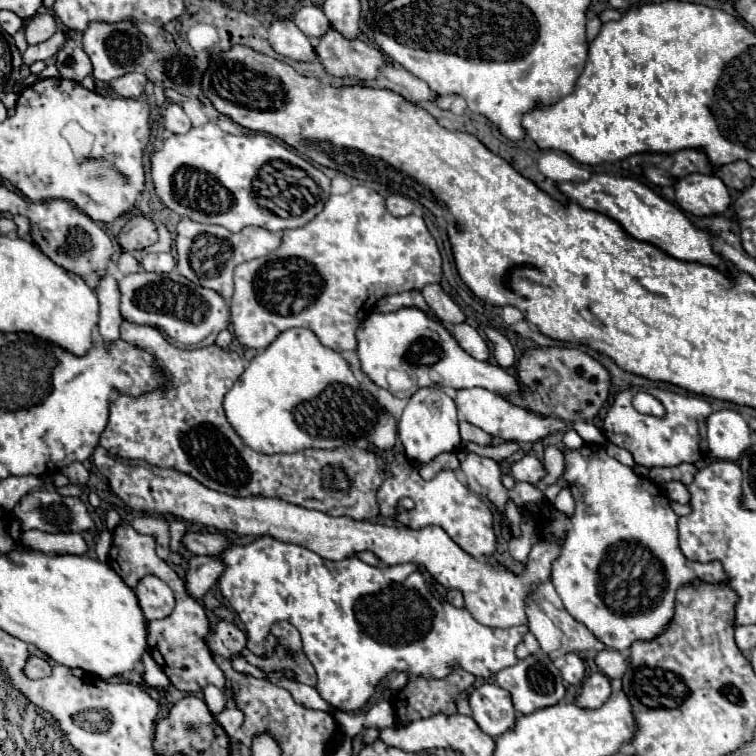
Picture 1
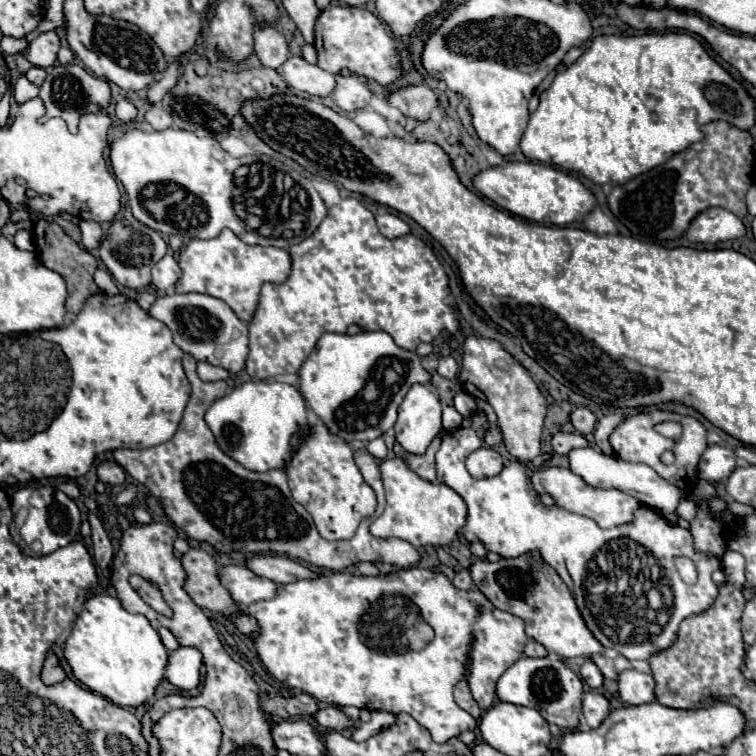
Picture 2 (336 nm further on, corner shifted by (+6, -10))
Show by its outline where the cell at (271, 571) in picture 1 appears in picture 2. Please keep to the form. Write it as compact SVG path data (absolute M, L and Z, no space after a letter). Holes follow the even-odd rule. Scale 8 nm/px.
M419 566L403 568L377 578L331 572L319 574L315 580L279 584L275 598L241 606L239 612L249 612L257 618L261 634L253 644L261 662L277 680L333 706L387 710L391 714L407 712L421 726L425 726L437 742L445 742L459 732L475 730L477 726L475 718L461 710L453 700L453 688L457 682L467 678L477 704L483 708L493 706L495 684L499 676L523 656L523 646L527 642L523 630L525 624L521 618L497 610L479 590L459 590L443 574L435 574ZM405 598L413 600L423 620L435 630L435 638L425 646L425 652L413 652L405 648Z

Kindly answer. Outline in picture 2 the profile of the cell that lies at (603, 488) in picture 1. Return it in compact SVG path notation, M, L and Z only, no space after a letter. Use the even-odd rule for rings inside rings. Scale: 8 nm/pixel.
M461 426L453 432L447 432L443 436L441 448L435 454L437 462L437 478L445 482L449 488L453 488L467 504L467 522L463 526L463 536L469 542L481 540L491 552L497 552L503 558L519 558L527 552L539 552L541 558L555 568L555 572L563 578L569 592L577 600L577 608L591 630L591 634L609 650L619 652L621 656L629 660L647 660L653 652L665 650L673 640L677 638L677 628L683 618L703 612L713 604L717 598L717 584L711 580L713 570L721 568L721 562L717 558L707 558L705 554L699 554L693 550L693 538L689 530L669 524L657 510L649 506L639 506L635 510L635 520L603 530L599 524L587 516L579 516L573 512L567 512L559 506L545 506L539 495L533 489L529 476L533 474L527 464L511 460L497 476L491 478L473 478L467 468L465 460L474 450L482 446L480 438L469 426ZM685 556L695 562L697 568L697 582L685 584L675 568L675 558ZM593 560L593 586L583 586L583 580L587 576L589 562Z

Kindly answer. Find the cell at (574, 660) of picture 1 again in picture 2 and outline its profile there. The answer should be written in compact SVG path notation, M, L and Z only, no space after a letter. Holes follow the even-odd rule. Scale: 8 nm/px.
M587 690L583 694L583 716L591 728L597 728L601 720L609 714L609 702L603 694Z

